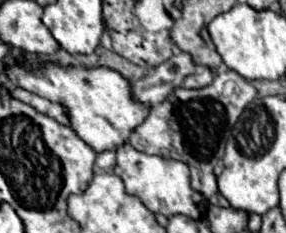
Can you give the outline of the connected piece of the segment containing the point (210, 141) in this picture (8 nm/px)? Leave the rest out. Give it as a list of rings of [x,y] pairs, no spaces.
[[[231,69],[215,75],[213,83],[207,87],[179,87],[165,103],[151,107],[143,125],[133,131],[131,145],[147,155],[169,157],[187,163],[191,169],[191,187],[203,193],[211,205],[219,205],[219,189],[213,167],[221,161],[225,153],[225,143],[237,117],[243,113],[247,103],[255,99],[255,95],[255,85]]]

